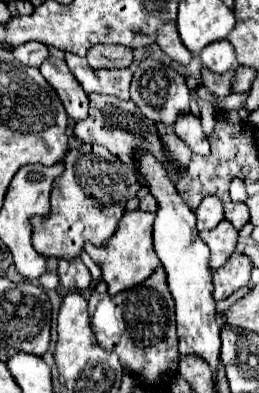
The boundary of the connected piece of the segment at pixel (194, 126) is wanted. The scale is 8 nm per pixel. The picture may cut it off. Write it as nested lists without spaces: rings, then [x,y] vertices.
[[[192,112],[180,114],[178,120],[176,120],[176,124],[174,124],[174,130],[176,130],[176,134],[178,134],[182,140],[186,140],[186,142],[190,144],[190,148],[192,148],[194,154],[208,156],[210,144],[208,144],[208,136],[204,134],[198,116],[194,116]]]

